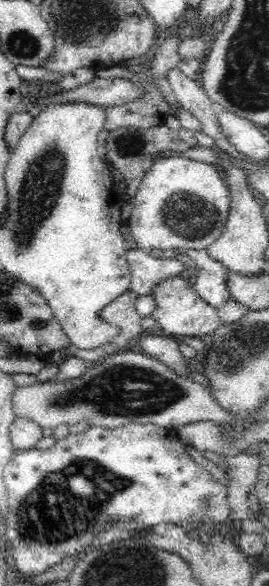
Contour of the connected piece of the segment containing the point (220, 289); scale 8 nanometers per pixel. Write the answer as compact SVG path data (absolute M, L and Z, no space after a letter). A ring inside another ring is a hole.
M187 250L187 257L195 262L197 273L194 288L206 302L217 308L231 298L226 285L228 271L206 255L206 250Z

